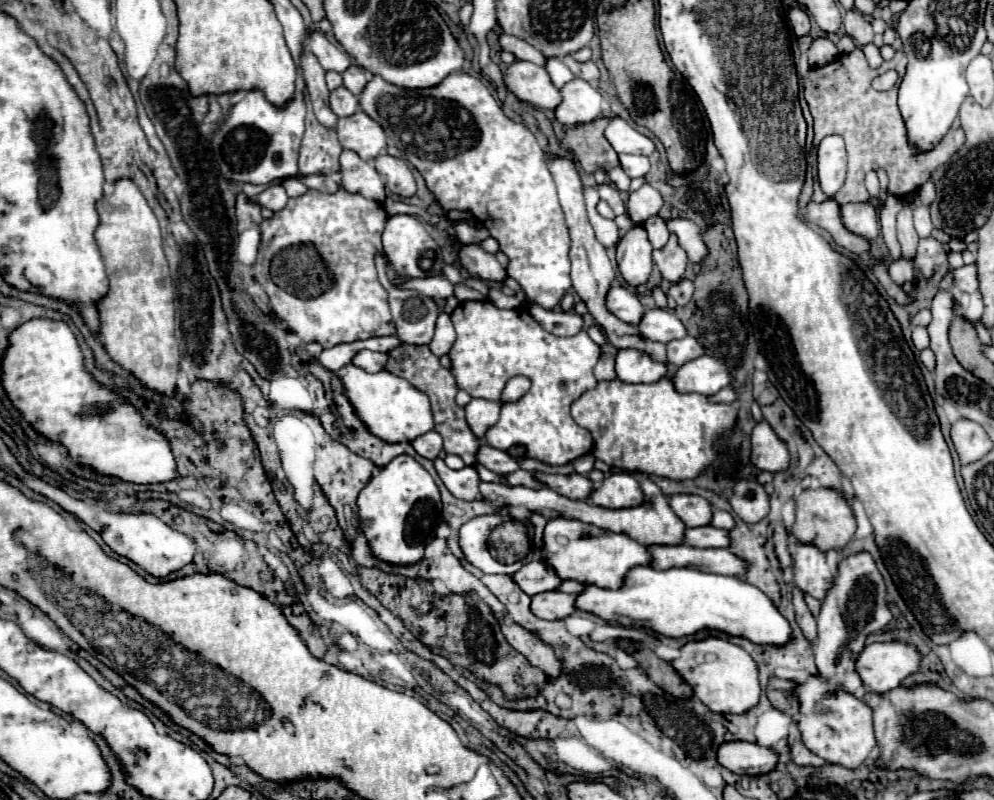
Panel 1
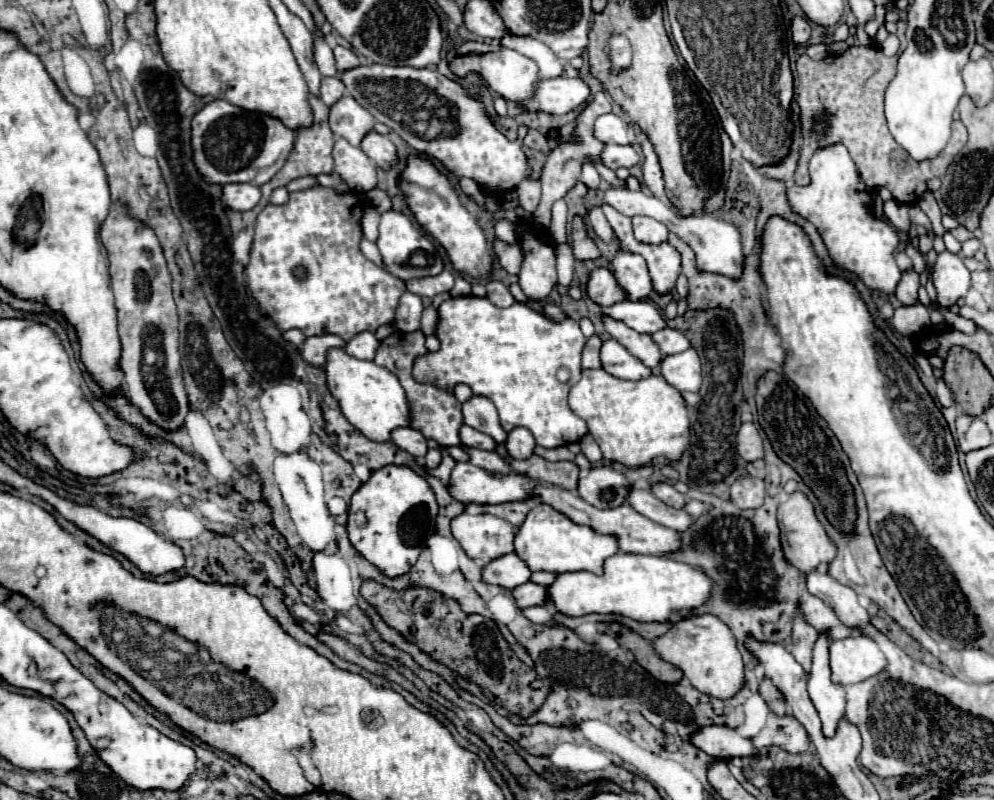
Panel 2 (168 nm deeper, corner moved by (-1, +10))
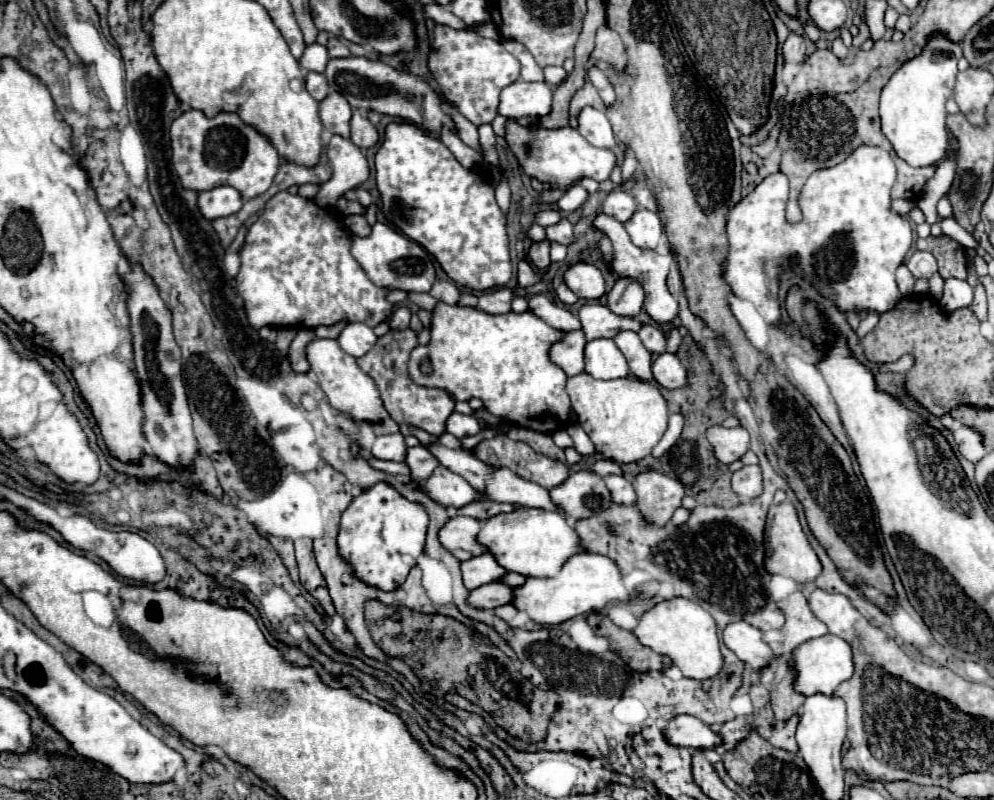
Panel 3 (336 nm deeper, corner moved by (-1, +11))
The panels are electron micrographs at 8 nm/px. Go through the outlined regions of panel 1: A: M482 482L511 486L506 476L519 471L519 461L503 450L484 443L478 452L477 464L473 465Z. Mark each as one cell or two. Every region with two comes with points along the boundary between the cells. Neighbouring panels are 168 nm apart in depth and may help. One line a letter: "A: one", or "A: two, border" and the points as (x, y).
A: two, border (477, 462), (491, 471), (501, 473), (505, 477)

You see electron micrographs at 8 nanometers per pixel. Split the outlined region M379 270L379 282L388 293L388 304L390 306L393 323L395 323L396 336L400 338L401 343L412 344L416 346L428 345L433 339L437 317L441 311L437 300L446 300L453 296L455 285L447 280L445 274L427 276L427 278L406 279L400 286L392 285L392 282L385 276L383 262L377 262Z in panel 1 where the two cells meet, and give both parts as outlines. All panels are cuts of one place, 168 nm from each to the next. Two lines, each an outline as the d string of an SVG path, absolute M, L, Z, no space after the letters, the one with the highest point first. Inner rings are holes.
M377 262L377 270L379 282L388 293L388 304L395 323L396 336L400 338L401 343L416 346L430 344L441 311L437 300L424 296L421 292L392 285L385 276L383 262Z
M440 273L439 275L427 276L427 278L406 279L400 287L421 292L424 296L434 298L434 300L446 300L449 296L454 295L455 285L447 280L445 274Z

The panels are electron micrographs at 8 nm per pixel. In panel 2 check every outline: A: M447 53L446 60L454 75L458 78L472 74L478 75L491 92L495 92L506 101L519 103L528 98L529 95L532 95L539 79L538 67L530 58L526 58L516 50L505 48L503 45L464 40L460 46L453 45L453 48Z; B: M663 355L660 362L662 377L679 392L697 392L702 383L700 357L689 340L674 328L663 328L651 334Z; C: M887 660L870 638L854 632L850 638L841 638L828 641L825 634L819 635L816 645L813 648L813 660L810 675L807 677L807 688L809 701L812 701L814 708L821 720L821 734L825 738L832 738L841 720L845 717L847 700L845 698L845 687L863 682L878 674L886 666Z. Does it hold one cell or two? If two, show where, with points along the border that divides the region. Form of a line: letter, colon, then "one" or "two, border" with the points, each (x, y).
A: one
B: two, border (691, 347), (677, 353), (663, 357)
C: two, border (831, 641), (828, 647), (830, 678), (835, 683), (841, 684), (844, 687)

